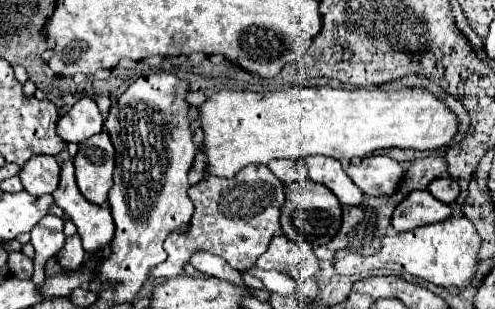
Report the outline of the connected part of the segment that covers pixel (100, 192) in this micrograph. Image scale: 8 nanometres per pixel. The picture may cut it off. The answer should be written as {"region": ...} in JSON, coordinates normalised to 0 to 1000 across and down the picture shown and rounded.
{"region":[[[216,421],[160,466],[147,537],[164,628],[188,660],[212,660],[228,608],[232,557],[232,479]]]}

